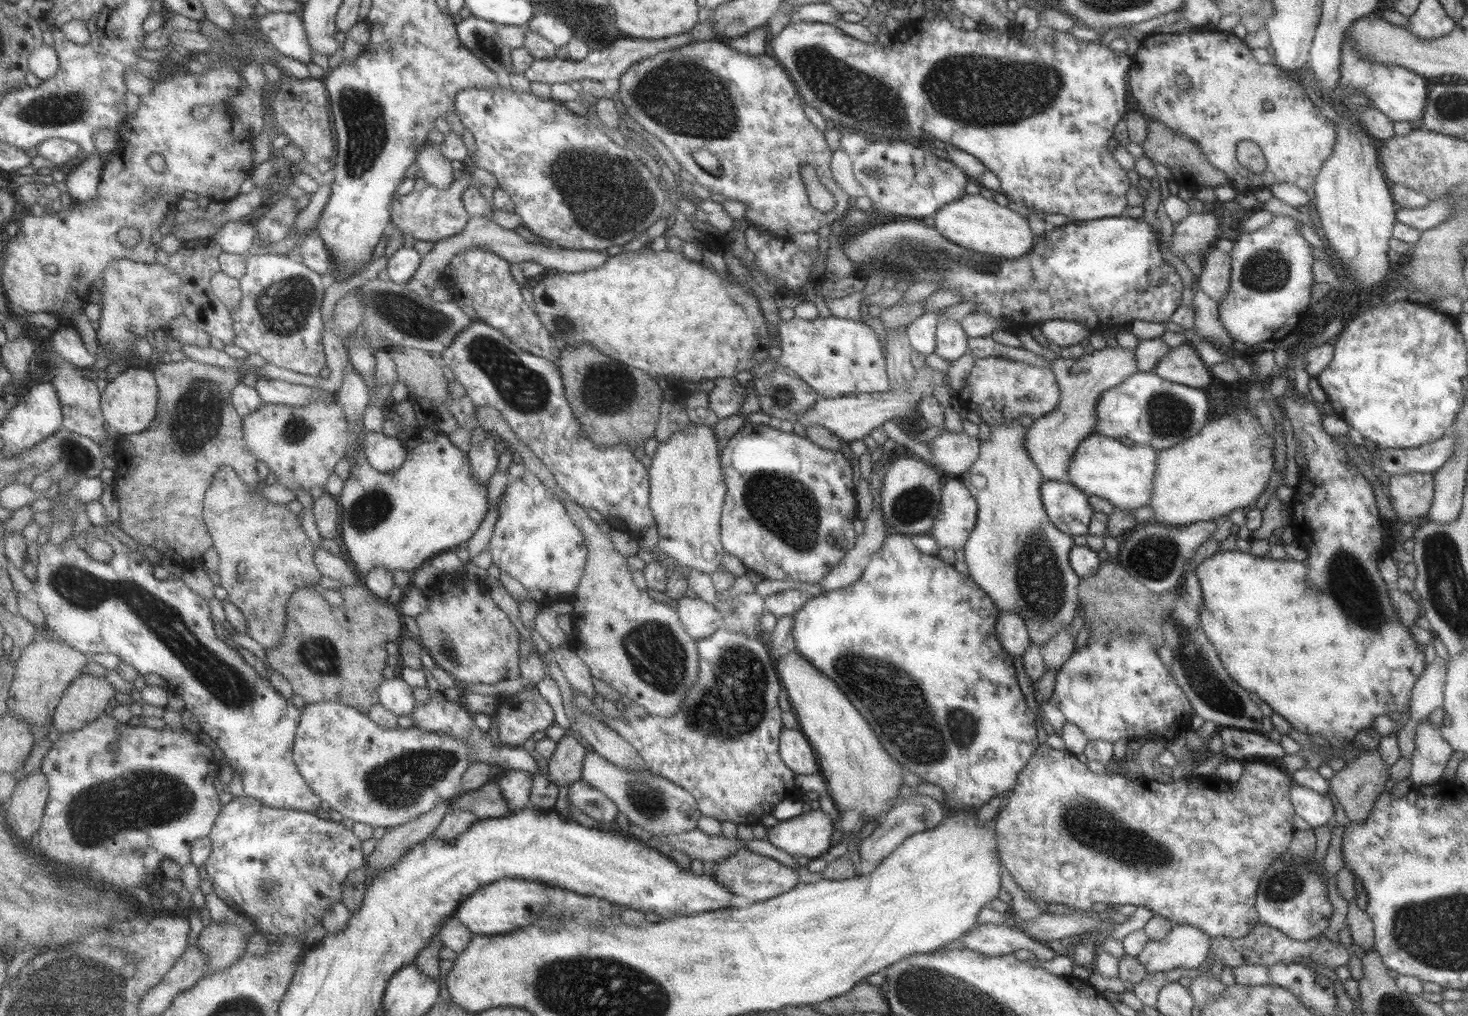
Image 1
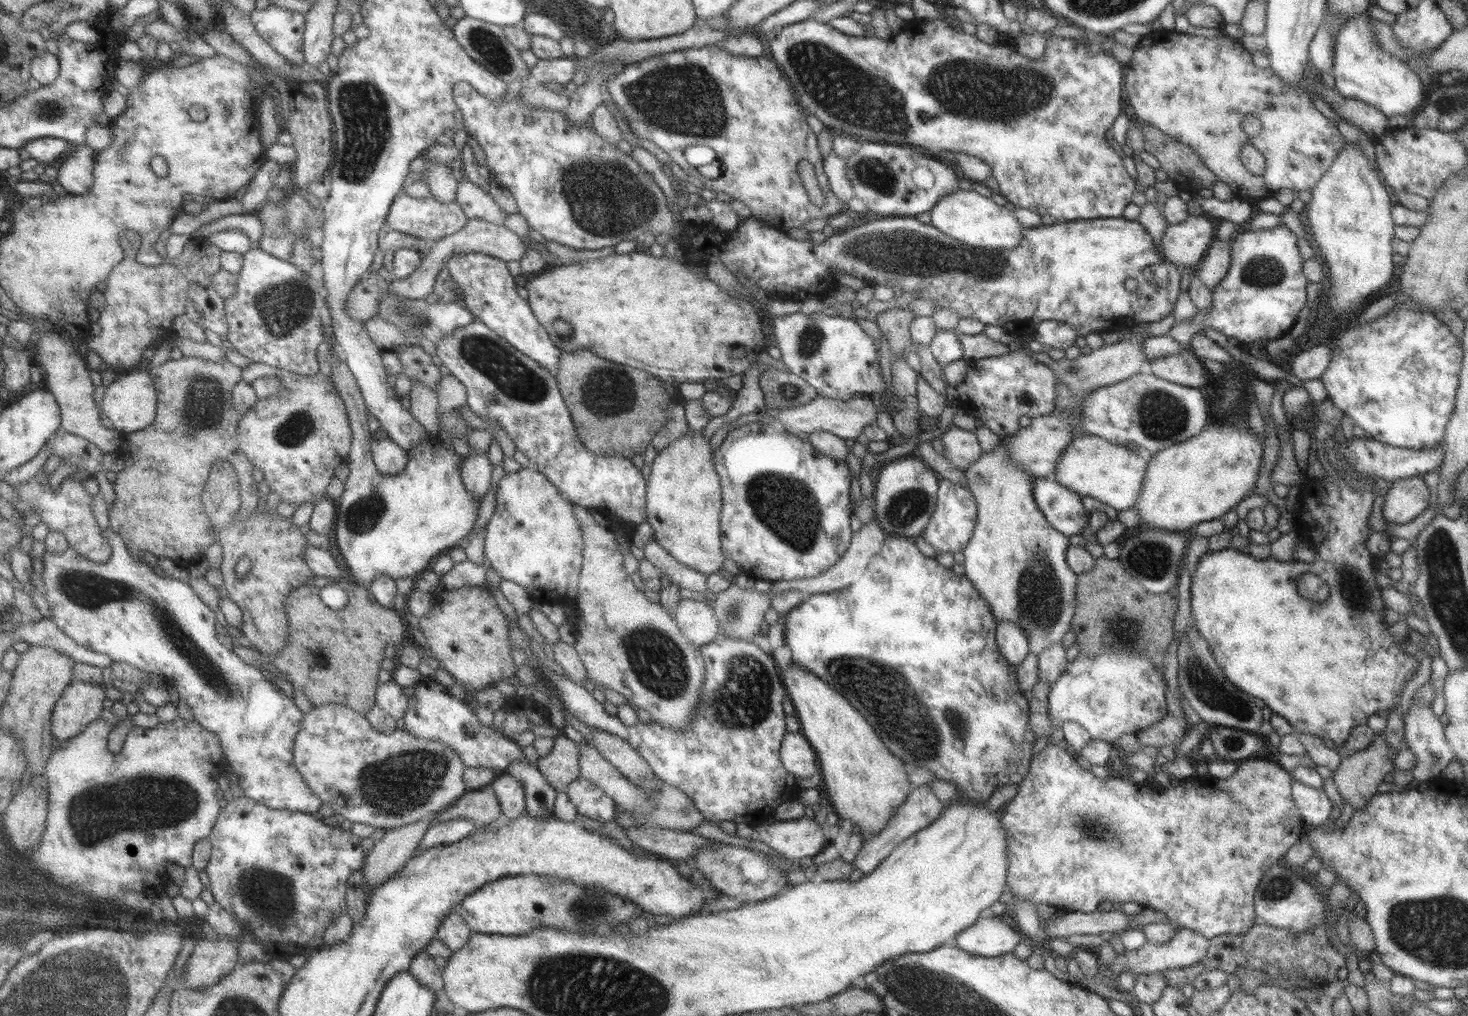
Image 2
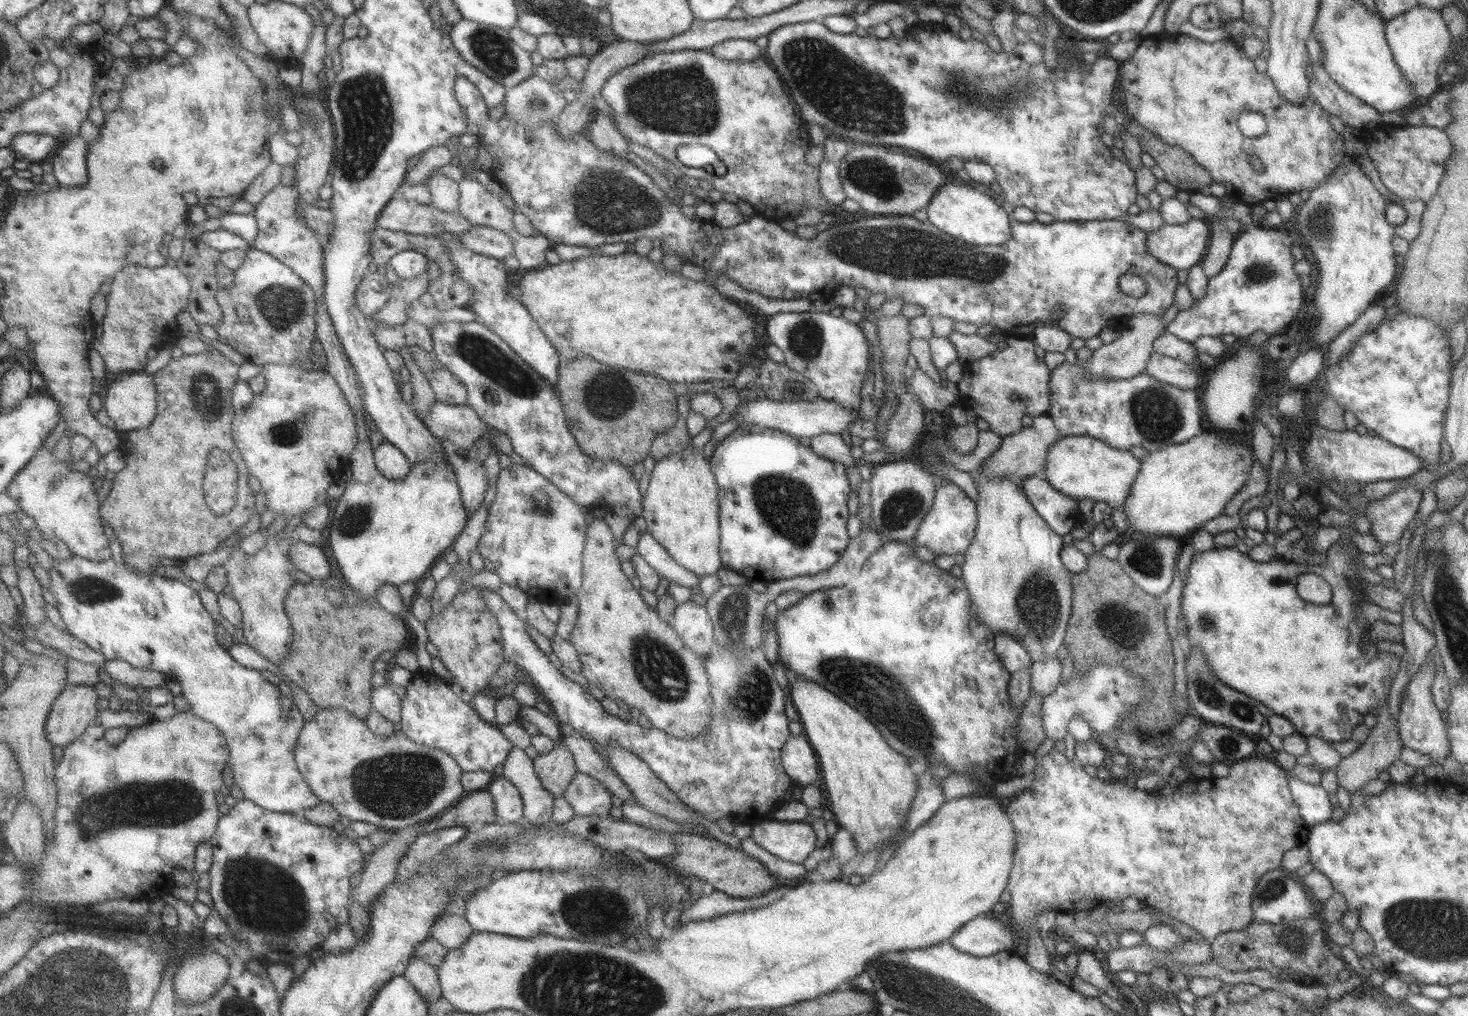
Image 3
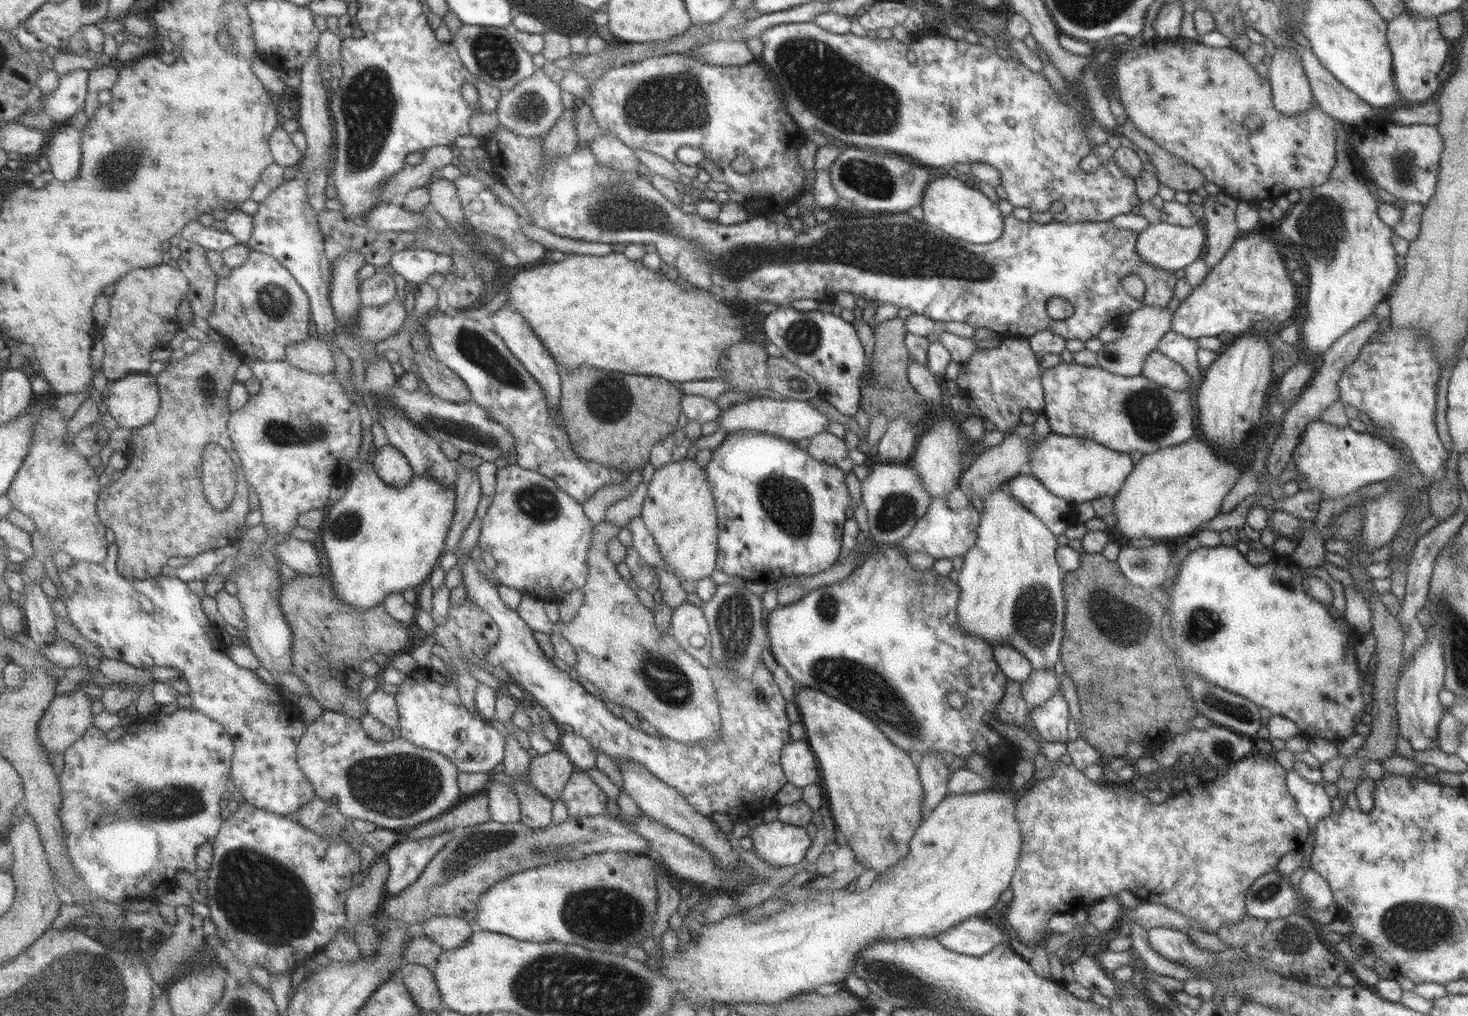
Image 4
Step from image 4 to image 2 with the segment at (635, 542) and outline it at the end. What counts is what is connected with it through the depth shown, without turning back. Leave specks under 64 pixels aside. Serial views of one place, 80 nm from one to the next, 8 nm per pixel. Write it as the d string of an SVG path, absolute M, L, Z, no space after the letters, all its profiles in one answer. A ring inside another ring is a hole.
M653 539L645 542L642 550L644 558L657 568L662 576L667 576L671 583L701 594L706 590L706 575L681 564Z

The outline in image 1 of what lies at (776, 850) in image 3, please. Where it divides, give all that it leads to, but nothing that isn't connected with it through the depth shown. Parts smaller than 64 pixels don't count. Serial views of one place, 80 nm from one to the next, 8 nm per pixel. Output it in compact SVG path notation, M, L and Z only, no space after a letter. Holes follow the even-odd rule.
M821 809L811 810L808 814L801 813L795 818L777 821L772 827L766 827L766 840L790 856L798 854L809 857L810 860L817 859L826 855L829 848L829 838L835 830L831 826L831 816L825 815Z

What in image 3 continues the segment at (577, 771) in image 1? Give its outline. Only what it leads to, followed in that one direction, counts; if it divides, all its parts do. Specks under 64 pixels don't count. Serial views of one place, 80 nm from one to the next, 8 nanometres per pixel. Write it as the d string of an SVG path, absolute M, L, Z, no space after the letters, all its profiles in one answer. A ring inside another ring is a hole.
M561 740L554 744L551 751L533 758L532 766L541 787L554 798L564 794L569 782L577 774L573 755L565 749Z

